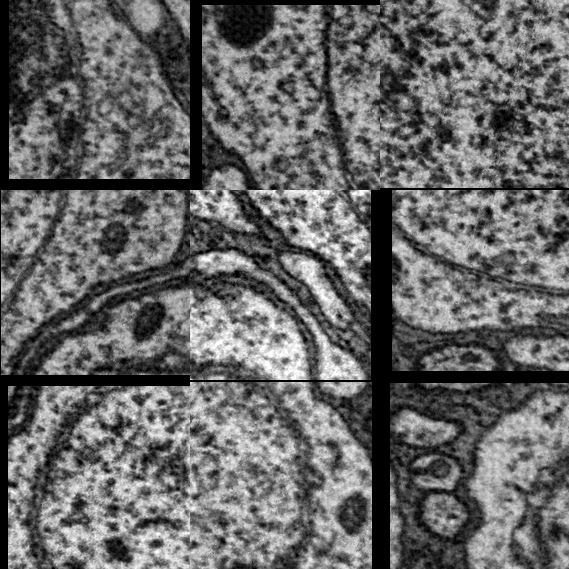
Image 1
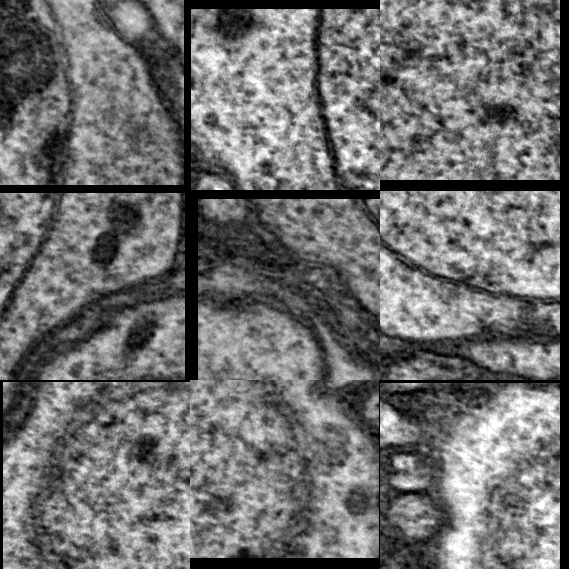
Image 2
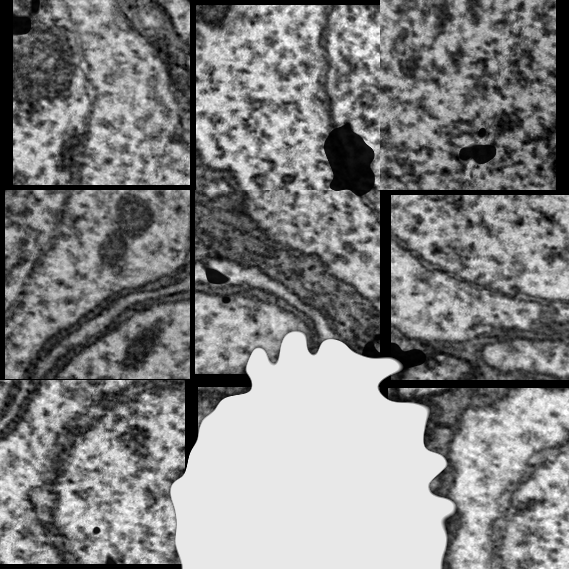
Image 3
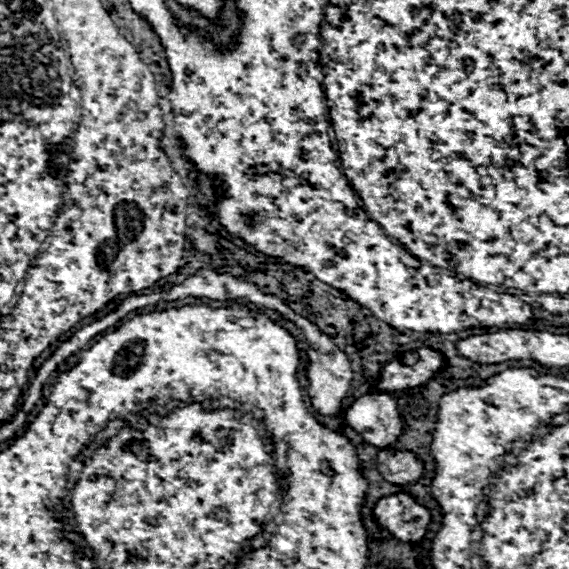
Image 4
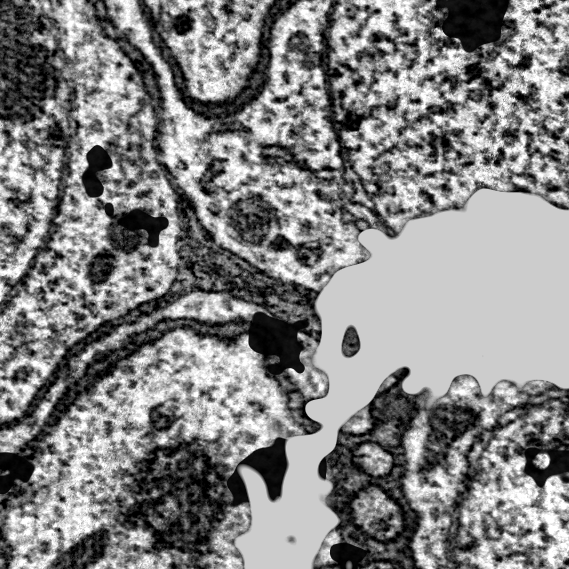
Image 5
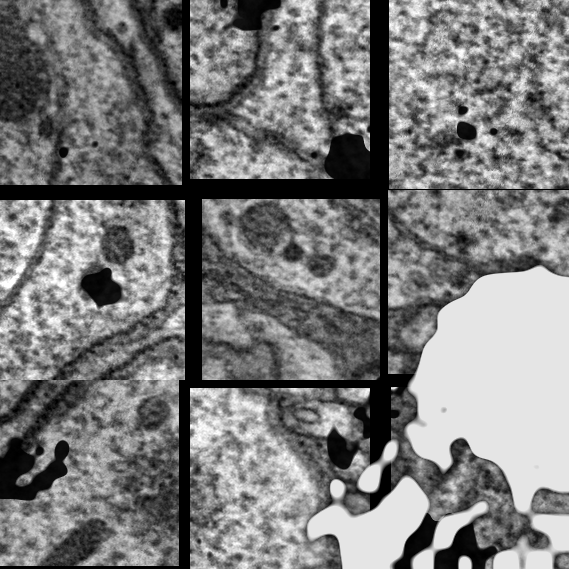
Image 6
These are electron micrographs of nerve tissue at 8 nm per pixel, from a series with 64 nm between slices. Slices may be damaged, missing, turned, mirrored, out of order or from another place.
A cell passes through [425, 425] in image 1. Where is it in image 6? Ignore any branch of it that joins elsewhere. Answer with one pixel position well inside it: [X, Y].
[335, 420]

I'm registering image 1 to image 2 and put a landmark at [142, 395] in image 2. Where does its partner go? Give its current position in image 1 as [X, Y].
[147, 399]

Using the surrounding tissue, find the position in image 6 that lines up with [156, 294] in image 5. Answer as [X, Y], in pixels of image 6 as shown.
[150, 304]

